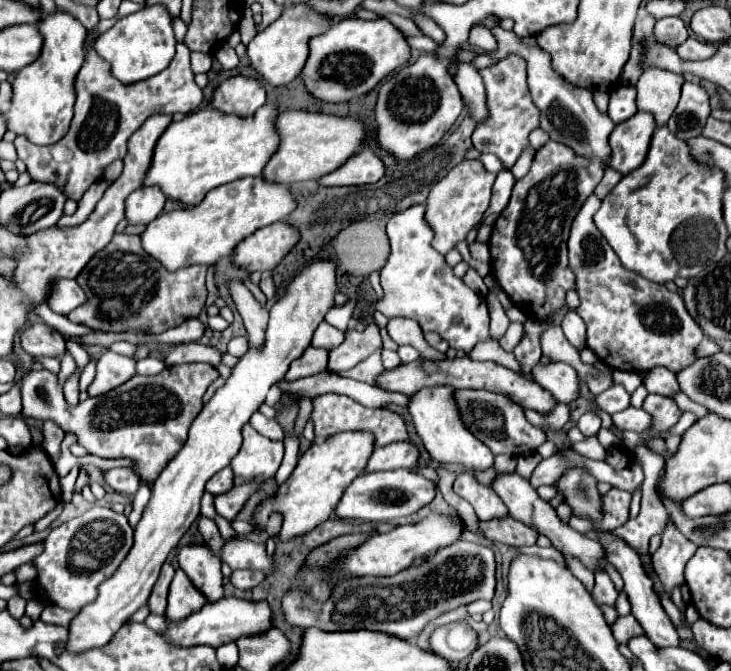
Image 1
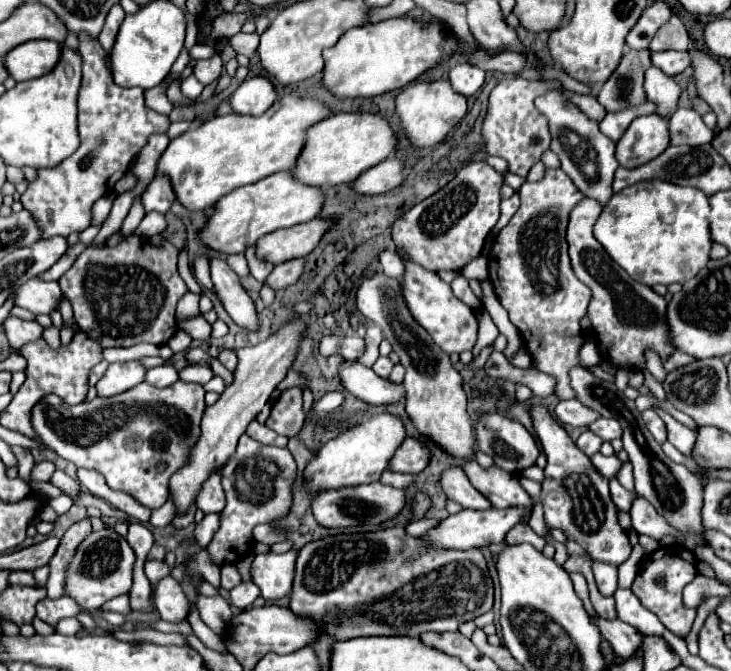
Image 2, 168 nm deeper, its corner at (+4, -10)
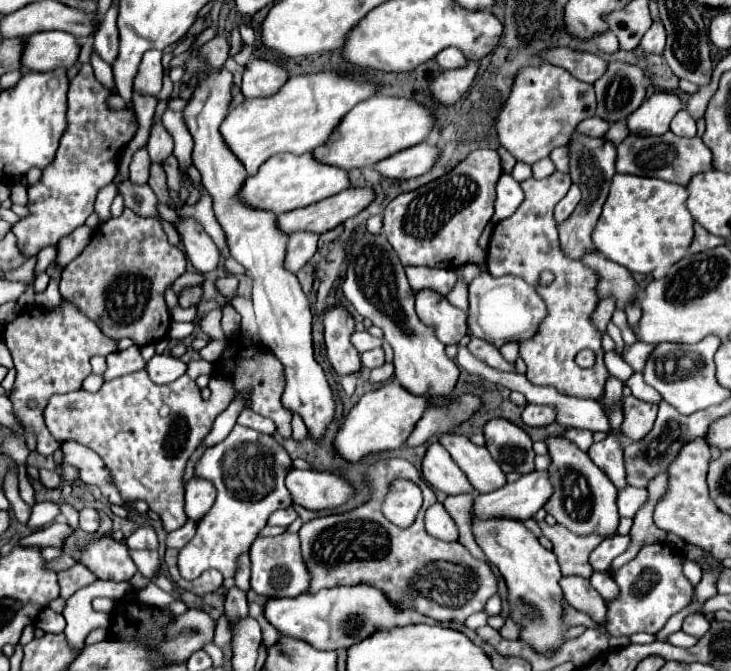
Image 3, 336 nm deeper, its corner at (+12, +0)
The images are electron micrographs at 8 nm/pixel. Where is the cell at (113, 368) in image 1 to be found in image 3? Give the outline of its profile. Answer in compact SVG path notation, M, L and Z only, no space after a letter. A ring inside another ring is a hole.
M132 345L128 349L124 349L124 351L114 351L114 353L110 353L106 357L106 361L108 361L108 369L102 375L104 381L128 375L132 371L140 371L140 369L146 367L146 361L142 359L138 345Z

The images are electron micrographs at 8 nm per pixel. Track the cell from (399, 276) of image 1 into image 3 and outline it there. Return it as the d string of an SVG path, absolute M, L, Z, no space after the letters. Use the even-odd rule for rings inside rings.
M422 289L416 293L416 313L424 325L436 331L436 337L444 345L456 345L468 333L466 315L444 295L432 289Z

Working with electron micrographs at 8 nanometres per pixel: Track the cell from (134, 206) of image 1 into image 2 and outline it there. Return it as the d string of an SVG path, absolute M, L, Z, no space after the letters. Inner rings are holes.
M156 173L154 179L148 183L148 187L144 189L144 195L142 195L144 209L166 213L174 201L176 201L176 195L170 185L170 179L162 173Z

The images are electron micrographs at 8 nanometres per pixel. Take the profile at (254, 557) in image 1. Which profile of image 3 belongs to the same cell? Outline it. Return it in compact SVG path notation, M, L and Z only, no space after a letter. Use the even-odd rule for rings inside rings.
M282 533L278 537L258 537L250 547L252 577L250 587L264 597L296 597L308 589L308 569L300 555L300 539L294 533Z

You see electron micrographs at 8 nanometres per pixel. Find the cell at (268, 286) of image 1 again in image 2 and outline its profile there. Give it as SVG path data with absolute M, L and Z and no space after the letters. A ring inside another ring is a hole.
M298 257L298 259L290 259L290 261L284 261L284 263L276 265L266 283L272 289L276 289L276 291L294 285L300 279L302 271L304 271L304 263L306 263L306 259L304 257Z

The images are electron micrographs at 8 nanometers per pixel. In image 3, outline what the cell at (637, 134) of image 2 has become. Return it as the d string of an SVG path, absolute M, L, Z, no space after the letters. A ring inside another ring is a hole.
M672 93L650 95L634 113L628 115L626 125L630 135L664 135L670 129L670 121L680 107L682 101Z

